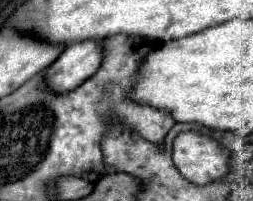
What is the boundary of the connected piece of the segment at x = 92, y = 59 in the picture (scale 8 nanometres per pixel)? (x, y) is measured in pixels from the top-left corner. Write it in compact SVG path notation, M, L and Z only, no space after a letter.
M103 40L69 44L63 54L45 70L47 86L51 86L51 90L73 90L99 70L103 56Z

